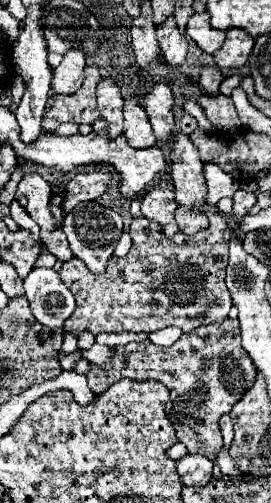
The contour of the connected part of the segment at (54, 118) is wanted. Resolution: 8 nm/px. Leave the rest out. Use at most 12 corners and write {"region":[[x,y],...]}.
{"region":[[86,67],[84,85],[74,95],[54,97],[44,113],[44,131],[58,125],[100,119],[96,85],[100,73]]}

